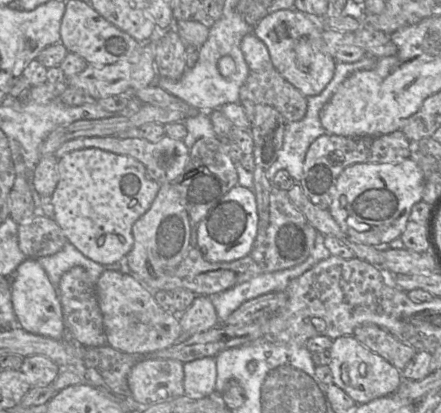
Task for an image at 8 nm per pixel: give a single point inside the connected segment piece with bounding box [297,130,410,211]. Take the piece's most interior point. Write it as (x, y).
(328, 155)

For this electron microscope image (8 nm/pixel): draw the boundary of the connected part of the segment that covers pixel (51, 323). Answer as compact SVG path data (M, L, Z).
M26 258L11 279L11 301L17 325L23 330L53 339L65 337L62 307L58 290L35 258Z

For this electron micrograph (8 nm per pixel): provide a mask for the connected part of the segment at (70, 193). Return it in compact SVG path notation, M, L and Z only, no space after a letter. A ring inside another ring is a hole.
M95 147L68 152L58 160L59 181L51 200L53 219L83 255L100 264L122 263L133 246L132 226L151 206L160 184L151 179L144 165L128 155Z

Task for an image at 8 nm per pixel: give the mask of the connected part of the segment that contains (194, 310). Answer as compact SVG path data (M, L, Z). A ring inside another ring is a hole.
M196 296L191 305L177 317L185 336L204 332L220 324L208 296Z

